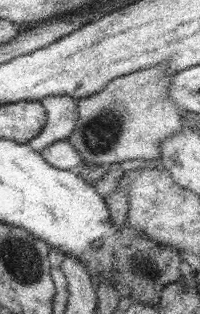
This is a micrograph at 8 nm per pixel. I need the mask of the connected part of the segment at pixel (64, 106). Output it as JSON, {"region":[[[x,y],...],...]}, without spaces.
{"region":[[[64,95],[44,97],[40,103],[46,111],[46,122],[42,130],[25,143],[30,149],[38,152],[55,141],[67,139],[78,116],[78,100],[72,97]]]}

